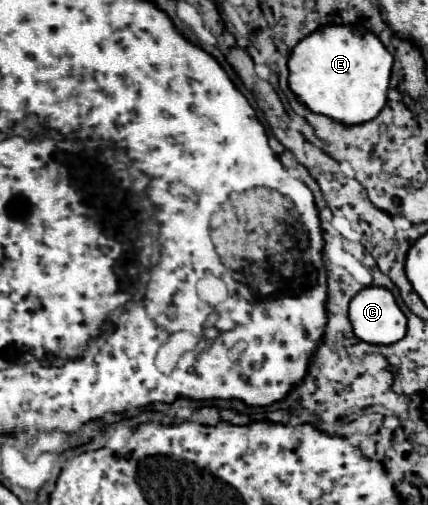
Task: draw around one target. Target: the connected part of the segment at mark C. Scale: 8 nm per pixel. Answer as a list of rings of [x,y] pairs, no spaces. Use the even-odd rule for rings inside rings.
[[[368,286],[350,302],[350,322],[354,334],[378,346],[388,346],[406,336],[406,316],[398,308],[390,290]]]

